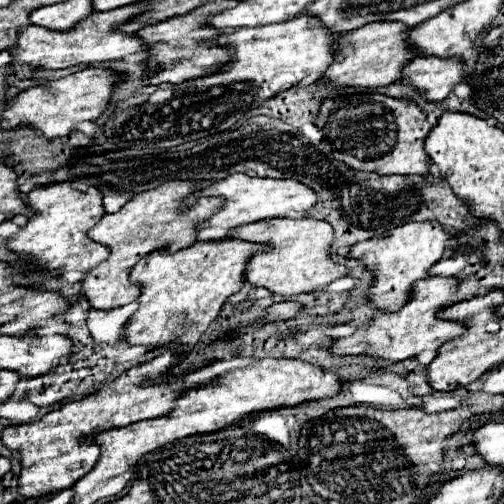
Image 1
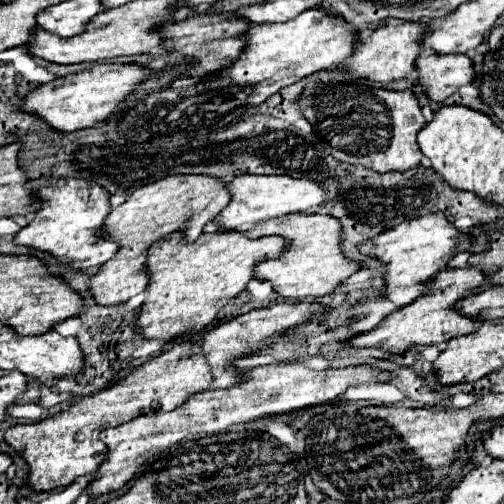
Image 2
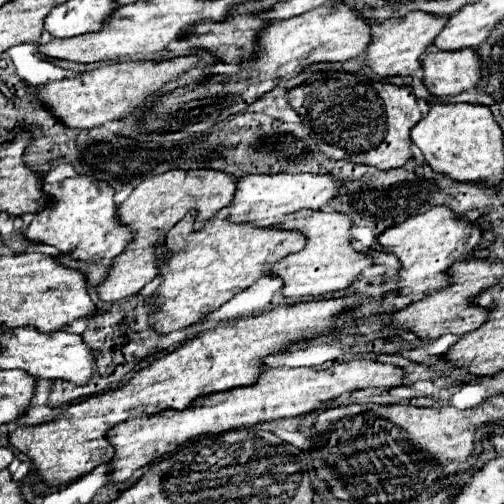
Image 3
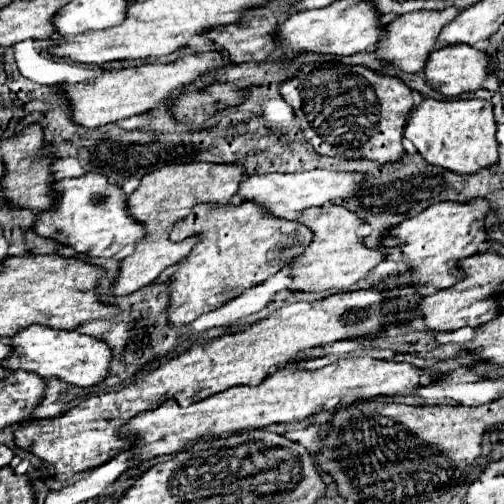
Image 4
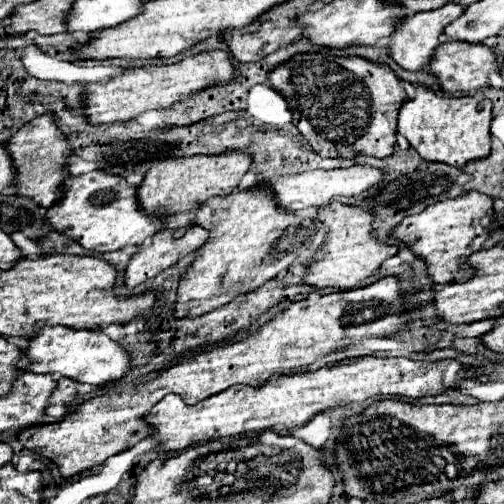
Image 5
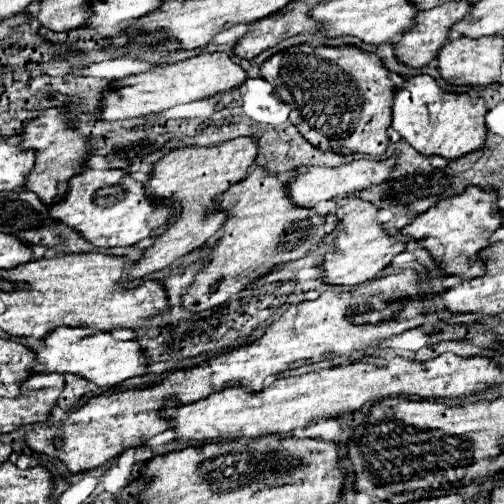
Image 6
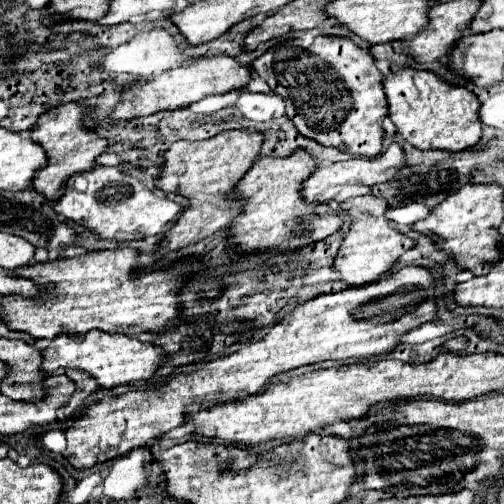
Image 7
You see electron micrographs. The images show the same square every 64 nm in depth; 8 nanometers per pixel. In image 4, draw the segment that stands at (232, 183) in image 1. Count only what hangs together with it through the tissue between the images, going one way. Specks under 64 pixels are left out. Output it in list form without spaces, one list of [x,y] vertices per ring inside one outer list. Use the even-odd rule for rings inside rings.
[[[310,170],[298,174],[262,174],[250,176],[238,188],[236,198],[240,202],[254,202],[266,214],[276,218],[290,218],[296,212],[302,212],[310,206],[324,206],[334,198],[346,198],[358,186],[358,176],[352,172],[332,172],[332,170]]]

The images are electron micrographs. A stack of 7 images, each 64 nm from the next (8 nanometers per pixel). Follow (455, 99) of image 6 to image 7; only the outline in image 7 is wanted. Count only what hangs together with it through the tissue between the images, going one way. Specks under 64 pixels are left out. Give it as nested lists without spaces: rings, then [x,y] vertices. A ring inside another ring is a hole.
[[[396,68],[384,78],[384,92],[390,104],[390,120],[398,134],[418,150],[460,152],[472,148],[482,138],[480,100],[474,92],[442,82],[434,72]]]

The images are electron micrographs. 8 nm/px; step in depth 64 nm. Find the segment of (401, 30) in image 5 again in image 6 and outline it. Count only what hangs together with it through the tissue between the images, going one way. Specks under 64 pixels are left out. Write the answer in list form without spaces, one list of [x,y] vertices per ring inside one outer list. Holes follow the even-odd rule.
[[[446,2],[442,6],[416,14],[414,26],[394,42],[394,56],[410,68],[422,68],[422,66],[430,64],[438,56],[438,50],[442,48],[442,44],[448,42],[448,32],[452,28],[452,24],[456,24],[460,18],[464,18],[464,14],[468,14],[470,8],[472,6],[464,4],[464,2]]]

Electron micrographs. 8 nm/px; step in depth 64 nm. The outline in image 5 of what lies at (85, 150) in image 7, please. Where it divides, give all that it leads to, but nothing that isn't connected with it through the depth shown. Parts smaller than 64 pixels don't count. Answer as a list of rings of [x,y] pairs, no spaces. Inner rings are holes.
[[[48,116],[34,118],[8,140],[6,150],[12,158],[12,164],[16,166],[14,186],[18,188],[18,196],[30,198],[34,204],[40,204],[42,208],[50,208],[60,196],[60,184],[64,182],[64,178],[68,178],[66,158],[70,156],[68,140],[64,142],[64,136],[60,136],[56,124],[52,124]]]

